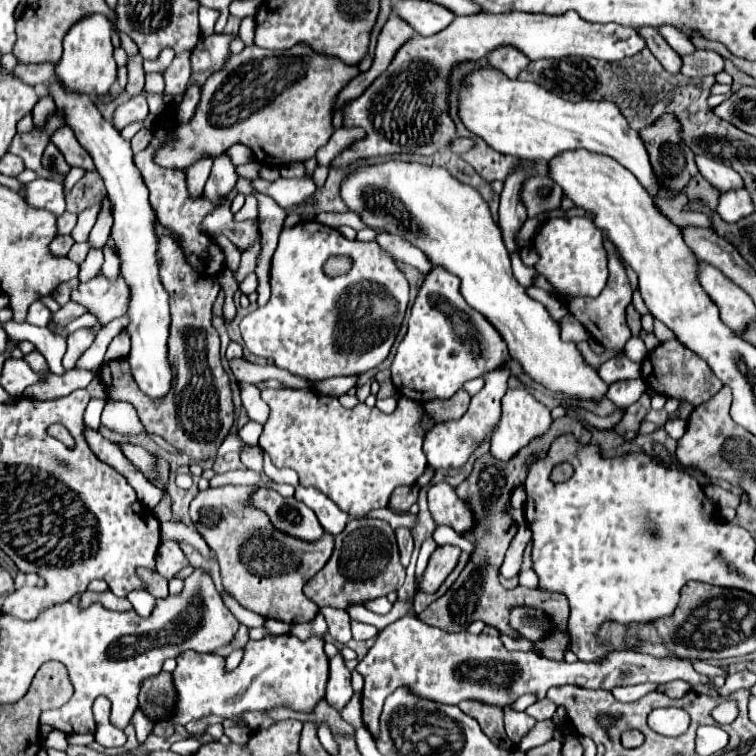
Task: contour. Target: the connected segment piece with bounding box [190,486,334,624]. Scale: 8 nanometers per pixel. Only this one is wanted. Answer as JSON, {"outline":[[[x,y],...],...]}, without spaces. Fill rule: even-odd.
{"outline":[[[220,486],[200,490],[190,504],[190,518],[216,554],[222,586],[244,608],[286,624],[310,622],[318,614],[318,606],[306,600],[302,588],[328,562],[334,548],[334,538],[326,532],[318,538],[318,542],[302,542],[302,538],[290,538],[288,534],[246,534],[246,530],[274,530],[274,526],[266,522],[266,514],[254,506],[246,506],[246,498],[250,498],[254,490],[258,488]],[[234,510],[250,510],[250,518],[254,518],[254,522],[234,518]]]}

